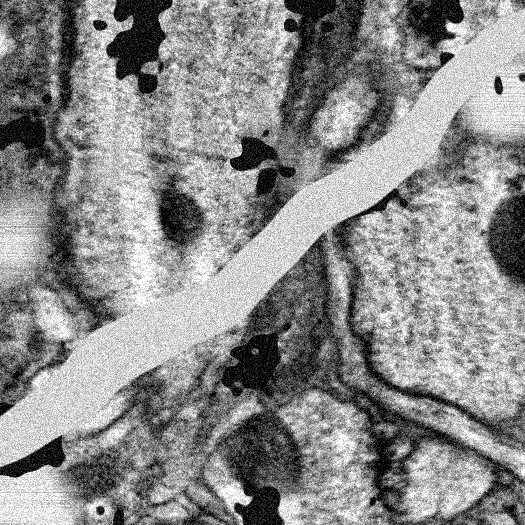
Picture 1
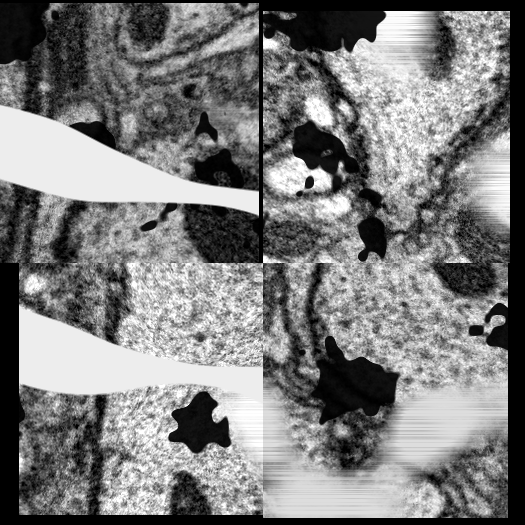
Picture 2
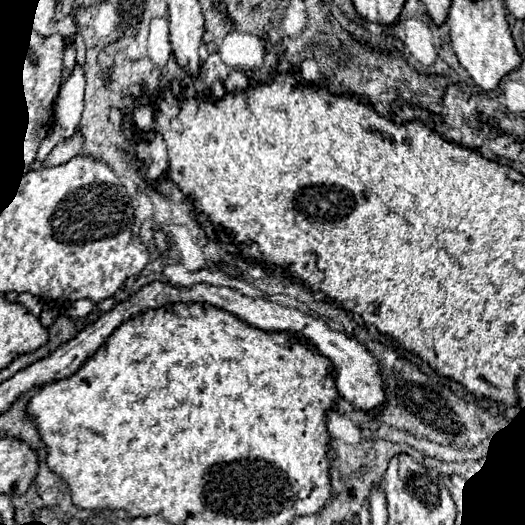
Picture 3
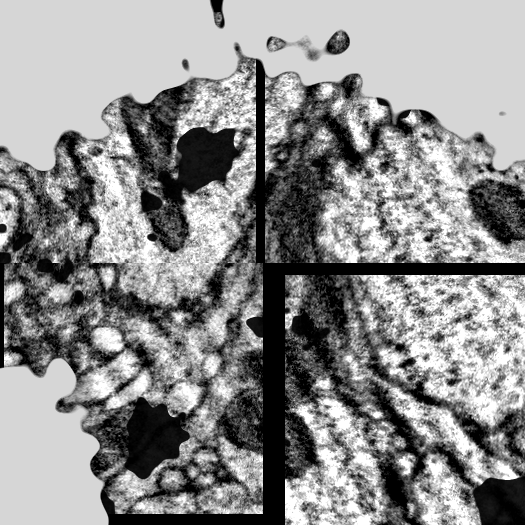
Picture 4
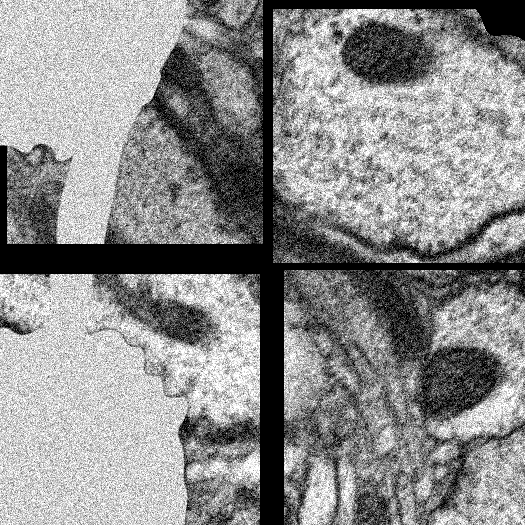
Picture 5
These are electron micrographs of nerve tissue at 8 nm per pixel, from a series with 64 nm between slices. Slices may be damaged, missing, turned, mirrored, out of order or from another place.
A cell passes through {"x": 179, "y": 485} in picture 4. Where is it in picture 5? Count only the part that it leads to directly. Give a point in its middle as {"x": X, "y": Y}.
{"x": 433, "y": 501}

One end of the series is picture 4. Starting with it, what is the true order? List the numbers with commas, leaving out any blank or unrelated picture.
4, 5, 1, 3, 2

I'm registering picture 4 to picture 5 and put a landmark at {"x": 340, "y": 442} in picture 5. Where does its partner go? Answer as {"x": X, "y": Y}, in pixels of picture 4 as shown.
{"x": 153, "y": 367}

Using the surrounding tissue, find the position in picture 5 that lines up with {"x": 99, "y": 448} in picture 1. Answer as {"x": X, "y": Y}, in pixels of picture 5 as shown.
{"x": 350, "y": 523}

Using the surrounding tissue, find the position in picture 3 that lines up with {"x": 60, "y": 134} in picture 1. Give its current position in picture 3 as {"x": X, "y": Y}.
{"x": 418, "y": 126}

